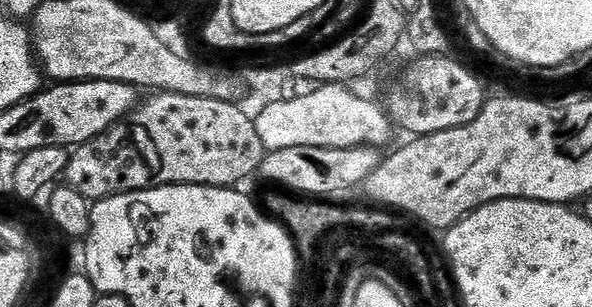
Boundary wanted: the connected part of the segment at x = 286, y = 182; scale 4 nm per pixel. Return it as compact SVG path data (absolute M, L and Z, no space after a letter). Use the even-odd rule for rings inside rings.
M292 146L292 150L267 152L262 160L260 176L271 180L279 189L289 190L302 198L338 198L341 192L350 192L357 184L358 187L365 185L379 163L380 152L377 148Z

